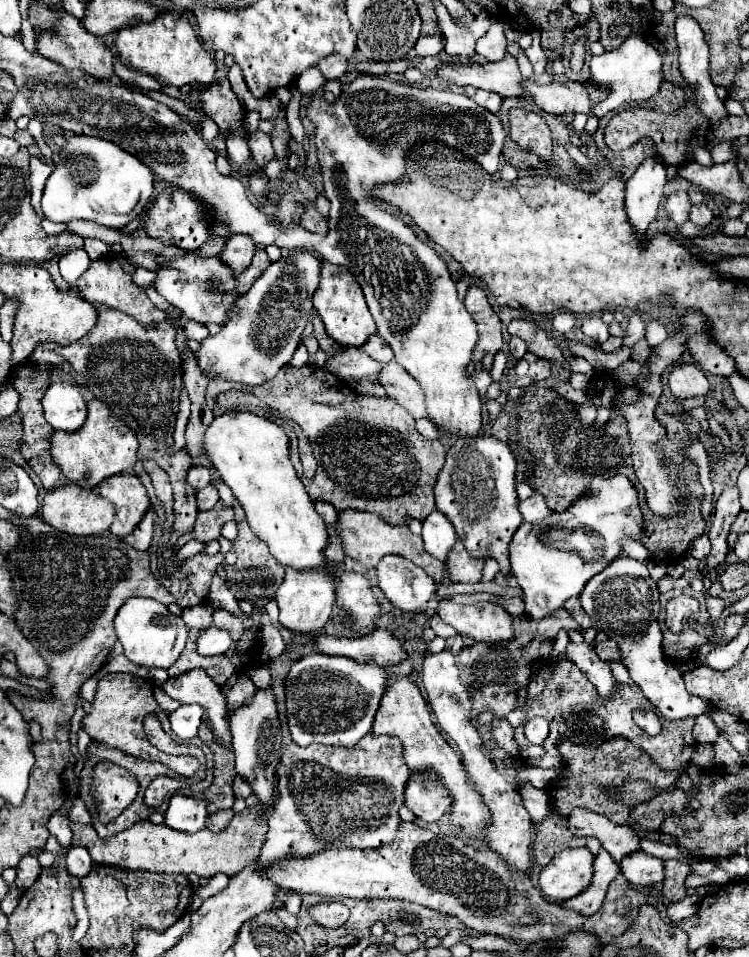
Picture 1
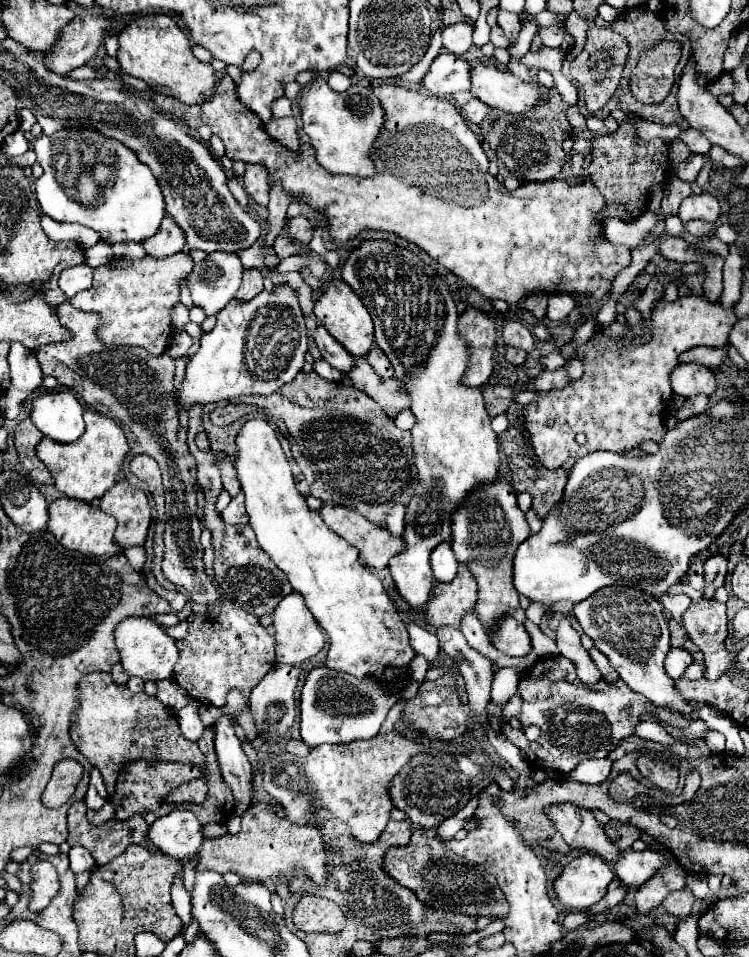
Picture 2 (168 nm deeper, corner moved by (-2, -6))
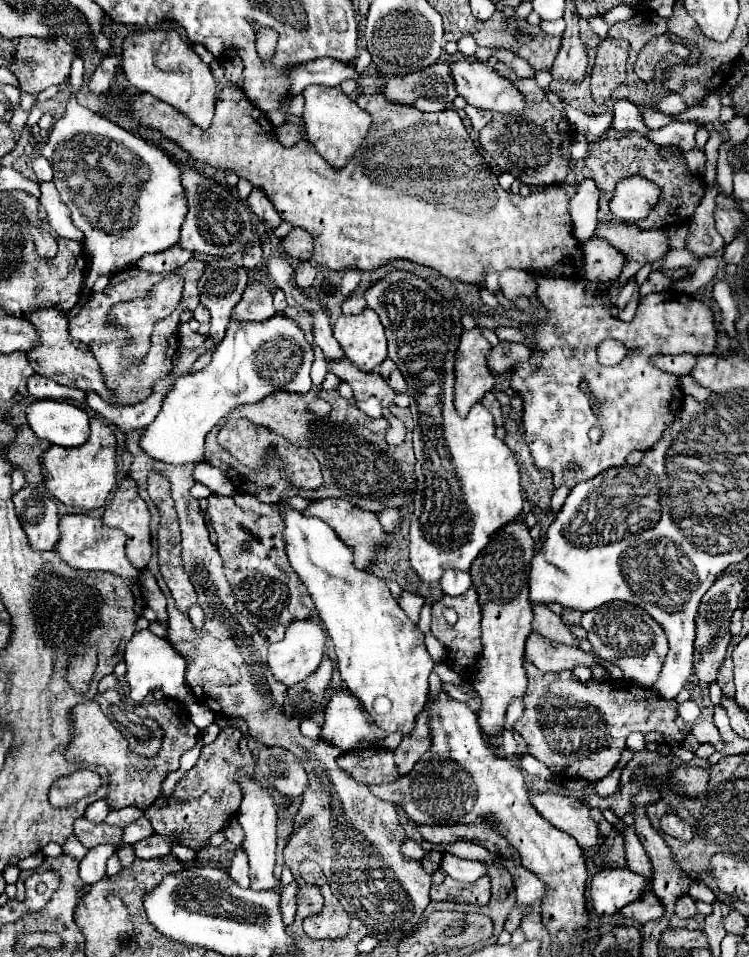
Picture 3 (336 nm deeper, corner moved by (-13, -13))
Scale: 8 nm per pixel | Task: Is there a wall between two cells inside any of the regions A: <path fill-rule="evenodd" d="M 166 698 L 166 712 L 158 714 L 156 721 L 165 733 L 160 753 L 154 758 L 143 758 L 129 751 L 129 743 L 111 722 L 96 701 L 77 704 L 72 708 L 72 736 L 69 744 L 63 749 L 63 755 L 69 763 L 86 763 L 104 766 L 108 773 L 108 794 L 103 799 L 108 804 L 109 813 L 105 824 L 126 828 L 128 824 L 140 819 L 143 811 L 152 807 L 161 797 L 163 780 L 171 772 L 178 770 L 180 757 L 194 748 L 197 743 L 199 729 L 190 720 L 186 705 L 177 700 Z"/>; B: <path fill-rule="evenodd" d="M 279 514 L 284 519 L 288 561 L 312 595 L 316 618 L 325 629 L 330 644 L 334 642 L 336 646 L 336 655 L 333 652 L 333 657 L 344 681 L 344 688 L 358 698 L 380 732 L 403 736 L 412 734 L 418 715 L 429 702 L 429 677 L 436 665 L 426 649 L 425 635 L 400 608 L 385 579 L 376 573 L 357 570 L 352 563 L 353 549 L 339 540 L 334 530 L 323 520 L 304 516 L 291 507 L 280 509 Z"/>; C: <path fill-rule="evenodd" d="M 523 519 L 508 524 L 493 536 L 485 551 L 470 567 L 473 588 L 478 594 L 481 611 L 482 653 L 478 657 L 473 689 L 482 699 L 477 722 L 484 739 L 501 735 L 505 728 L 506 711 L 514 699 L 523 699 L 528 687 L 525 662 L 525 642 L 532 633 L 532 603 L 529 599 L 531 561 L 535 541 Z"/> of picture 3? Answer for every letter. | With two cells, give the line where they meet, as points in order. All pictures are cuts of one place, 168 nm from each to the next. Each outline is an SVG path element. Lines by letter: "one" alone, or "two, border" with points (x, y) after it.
A: two, border (109, 811), (118, 810), (126, 806), (133, 806), (142, 811)
B: one
C: one

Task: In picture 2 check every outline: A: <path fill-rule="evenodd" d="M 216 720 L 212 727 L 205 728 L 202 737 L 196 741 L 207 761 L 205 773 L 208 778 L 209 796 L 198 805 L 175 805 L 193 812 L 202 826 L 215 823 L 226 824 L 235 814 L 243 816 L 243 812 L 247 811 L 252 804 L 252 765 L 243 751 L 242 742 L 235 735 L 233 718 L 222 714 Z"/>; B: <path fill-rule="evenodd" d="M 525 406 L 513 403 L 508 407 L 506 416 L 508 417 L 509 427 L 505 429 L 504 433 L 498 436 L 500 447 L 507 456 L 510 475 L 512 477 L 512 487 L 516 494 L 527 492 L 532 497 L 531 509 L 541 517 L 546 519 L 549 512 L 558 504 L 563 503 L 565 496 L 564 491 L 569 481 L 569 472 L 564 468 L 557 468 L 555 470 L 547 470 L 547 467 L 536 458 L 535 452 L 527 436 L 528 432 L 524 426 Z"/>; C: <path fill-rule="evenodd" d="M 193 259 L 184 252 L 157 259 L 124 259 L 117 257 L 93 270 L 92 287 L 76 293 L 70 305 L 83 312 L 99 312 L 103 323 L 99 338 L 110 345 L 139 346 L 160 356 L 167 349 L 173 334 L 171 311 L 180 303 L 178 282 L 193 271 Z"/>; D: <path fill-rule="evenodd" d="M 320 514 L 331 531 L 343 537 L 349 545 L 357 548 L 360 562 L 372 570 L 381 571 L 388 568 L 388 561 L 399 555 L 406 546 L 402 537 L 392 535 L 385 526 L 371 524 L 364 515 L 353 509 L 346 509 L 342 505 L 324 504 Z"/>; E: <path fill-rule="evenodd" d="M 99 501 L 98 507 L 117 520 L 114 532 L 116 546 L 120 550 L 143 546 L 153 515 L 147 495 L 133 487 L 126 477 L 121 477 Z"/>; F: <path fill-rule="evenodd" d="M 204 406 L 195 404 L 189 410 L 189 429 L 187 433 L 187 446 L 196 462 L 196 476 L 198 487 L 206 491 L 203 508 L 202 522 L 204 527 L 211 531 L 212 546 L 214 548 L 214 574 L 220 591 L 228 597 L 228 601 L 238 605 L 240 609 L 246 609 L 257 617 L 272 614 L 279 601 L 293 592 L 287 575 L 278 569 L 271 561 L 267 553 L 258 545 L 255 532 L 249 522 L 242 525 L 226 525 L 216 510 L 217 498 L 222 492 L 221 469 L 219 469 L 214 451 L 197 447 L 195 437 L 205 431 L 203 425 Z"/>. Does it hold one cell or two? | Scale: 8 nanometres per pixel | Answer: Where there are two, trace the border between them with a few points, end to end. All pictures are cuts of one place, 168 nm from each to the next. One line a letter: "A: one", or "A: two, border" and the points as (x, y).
A: two, border (212, 727), (216, 760), (222, 778), (231, 789), (234, 814)
B: one
C: one
D: one
E: one
F: one

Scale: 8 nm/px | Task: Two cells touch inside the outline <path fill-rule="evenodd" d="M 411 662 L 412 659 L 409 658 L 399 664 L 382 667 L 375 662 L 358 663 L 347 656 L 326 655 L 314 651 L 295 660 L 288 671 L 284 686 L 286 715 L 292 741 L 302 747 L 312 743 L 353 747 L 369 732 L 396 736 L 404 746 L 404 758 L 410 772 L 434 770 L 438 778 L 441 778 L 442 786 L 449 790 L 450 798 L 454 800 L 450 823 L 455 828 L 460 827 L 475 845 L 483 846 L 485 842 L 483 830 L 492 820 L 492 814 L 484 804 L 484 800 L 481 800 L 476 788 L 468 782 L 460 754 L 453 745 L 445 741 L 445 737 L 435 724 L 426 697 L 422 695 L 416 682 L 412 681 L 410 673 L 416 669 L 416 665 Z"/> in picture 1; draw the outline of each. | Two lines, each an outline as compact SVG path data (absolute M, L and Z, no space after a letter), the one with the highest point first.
M314 651L295 660L288 671L284 686L286 715L292 741L302 747L312 743L353 747L364 735L372 732L375 714L391 680L402 679L416 669L416 665L411 662L412 659L409 658L399 664L382 667L375 662L358 663L347 656L326 655Z
M410 674L402 679L391 680L382 696L380 706L372 726L372 733L396 736L404 746L404 758L410 772L422 770L436 771L441 778L442 786L449 790L450 798L454 800L450 815L450 823L455 828L462 829L468 838L477 846L483 846L485 837L483 830L492 820L492 814L481 800L476 788L468 782L468 775L463 768L457 749L447 741L435 724L433 714L426 697L422 695L419 686L413 682Z

